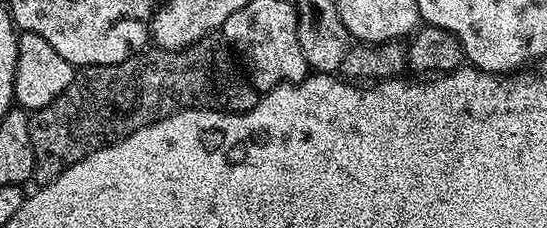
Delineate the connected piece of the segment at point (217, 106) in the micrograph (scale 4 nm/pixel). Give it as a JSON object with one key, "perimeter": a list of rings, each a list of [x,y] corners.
{"perimeter":[[[209,34],[205,36],[203,40],[195,40],[195,42],[187,44],[184,48],[165,50],[163,48],[153,47],[151,49],[152,52],[148,51],[149,50],[144,50],[135,56],[127,56],[125,60],[117,64],[91,64],[89,68],[80,68],[79,71],[73,75],[70,86],[66,86],[66,90],[62,90],[62,94],[58,94],[58,98],[54,98],[54,102],[50,102],[50,106],[42,106],[41,108],[35,109],[35,111],[29,115],[30,146],[34,146],[34,162],[36,163],[34,180],[37,185],[43,186],[49,184],[51,180],[61,176],[70,166],[74,166],[74,162],[86,158],[94,150],[104,148],[107,144],[118,142],[122,138],[134,134],[134,130],[142,130],[142,126],[153,124],[156,120],[171,116],[174,112],[179,112],[185,108],[210,108],[217,112],[226,113],[249,112],[257,102],[257,89],[252,87],[252,81],[249,80],[247,75],[242,71],[237,57],[233,55],[227,43],[225,43],[219,35]]]}

